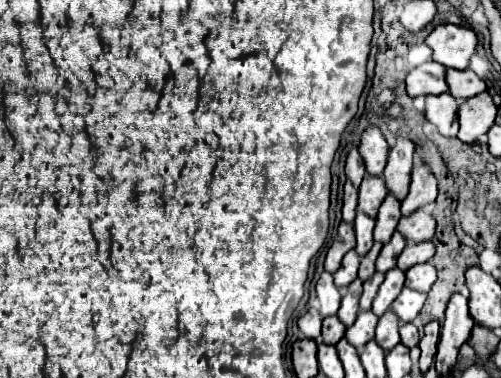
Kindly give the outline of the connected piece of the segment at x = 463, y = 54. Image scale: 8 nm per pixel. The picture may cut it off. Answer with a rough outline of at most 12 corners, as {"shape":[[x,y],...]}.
{"shape":[[440,24],[426,38],[434,62],[466,70],[478,38]]}

